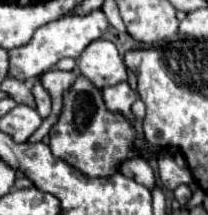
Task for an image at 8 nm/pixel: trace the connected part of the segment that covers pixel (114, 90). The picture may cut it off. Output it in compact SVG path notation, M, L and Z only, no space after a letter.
M116 83L112 87L106 87L102 89L102 95L104 95L104 101L106 101L106 107L110 111L120 111L122 115L126 115L130 121L134 119L132 117L132 103L136 101L136 93L128 87L128 83Z

